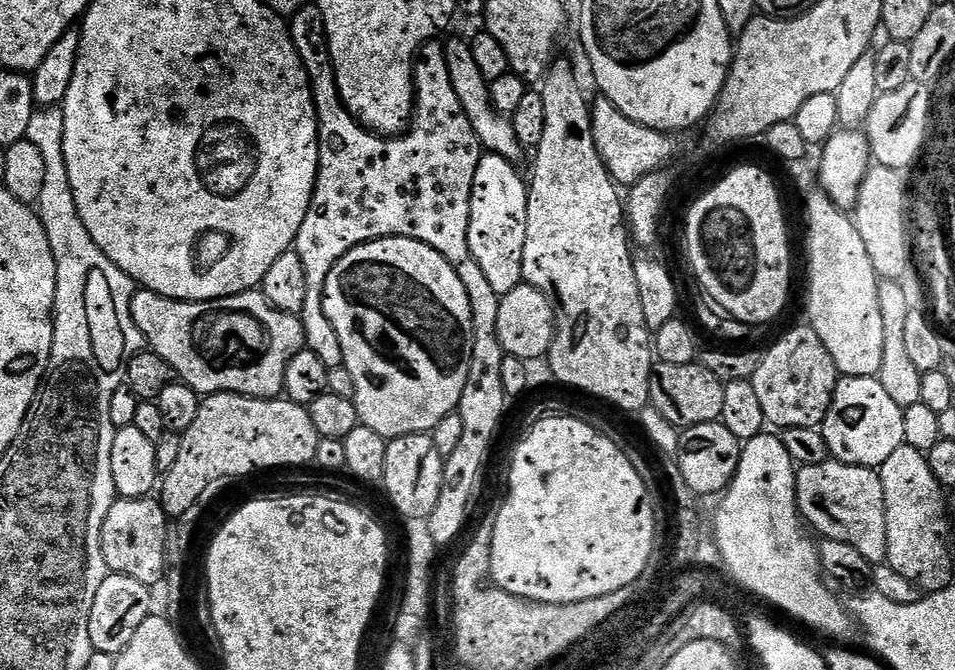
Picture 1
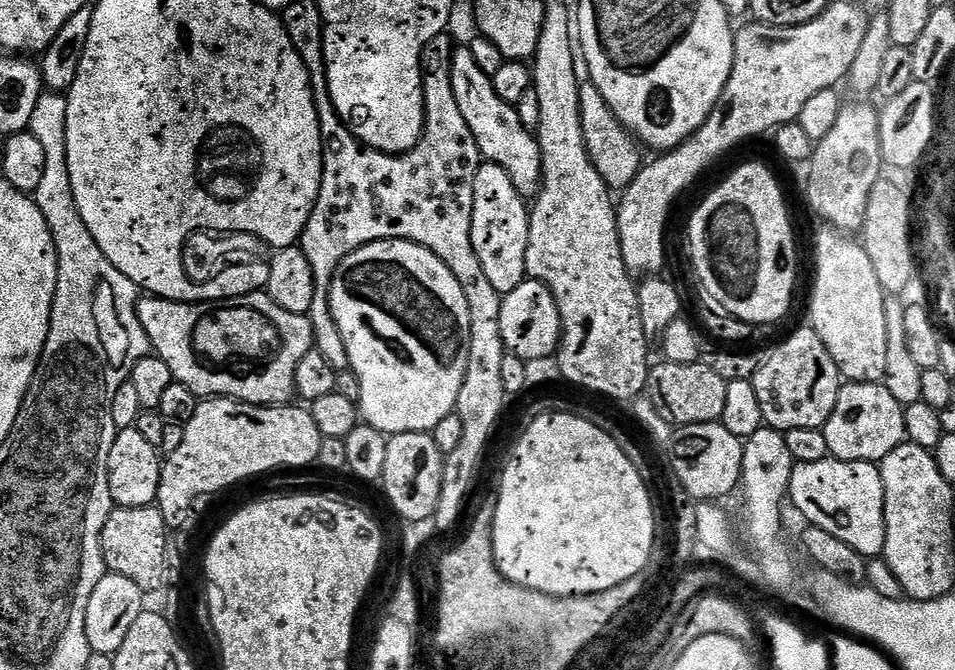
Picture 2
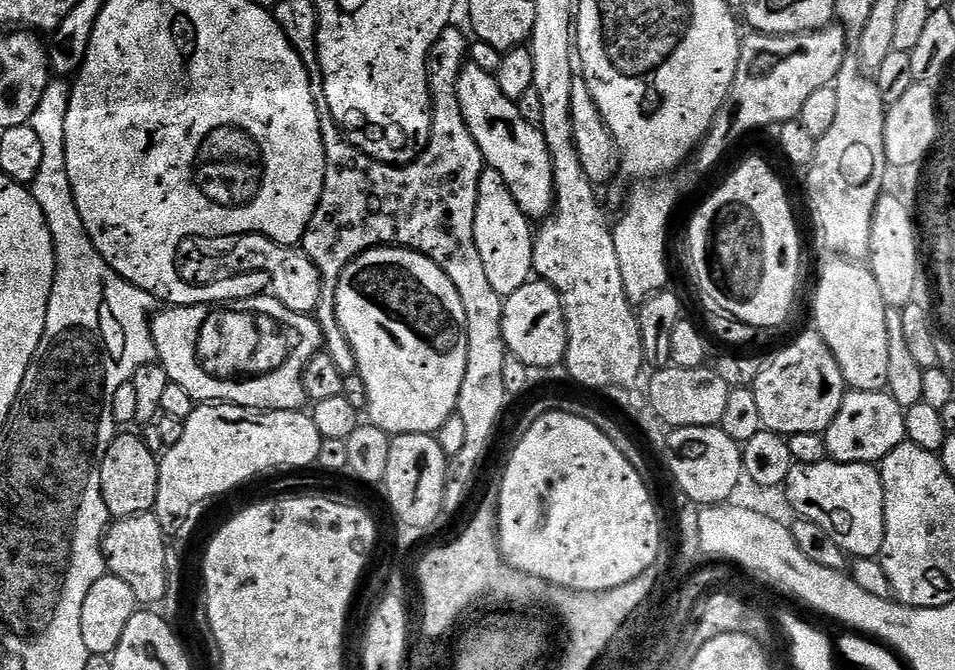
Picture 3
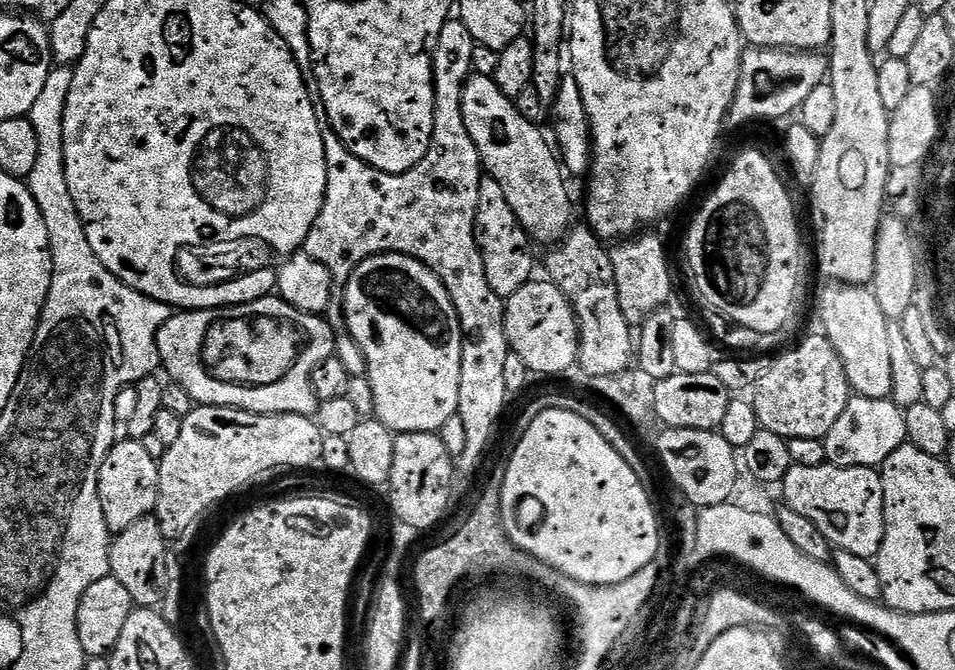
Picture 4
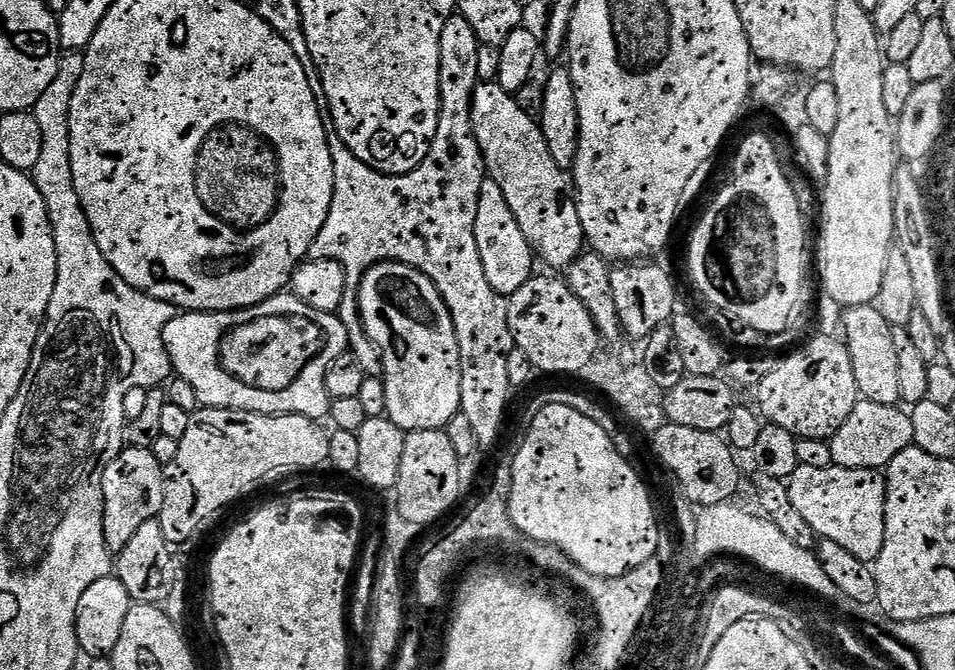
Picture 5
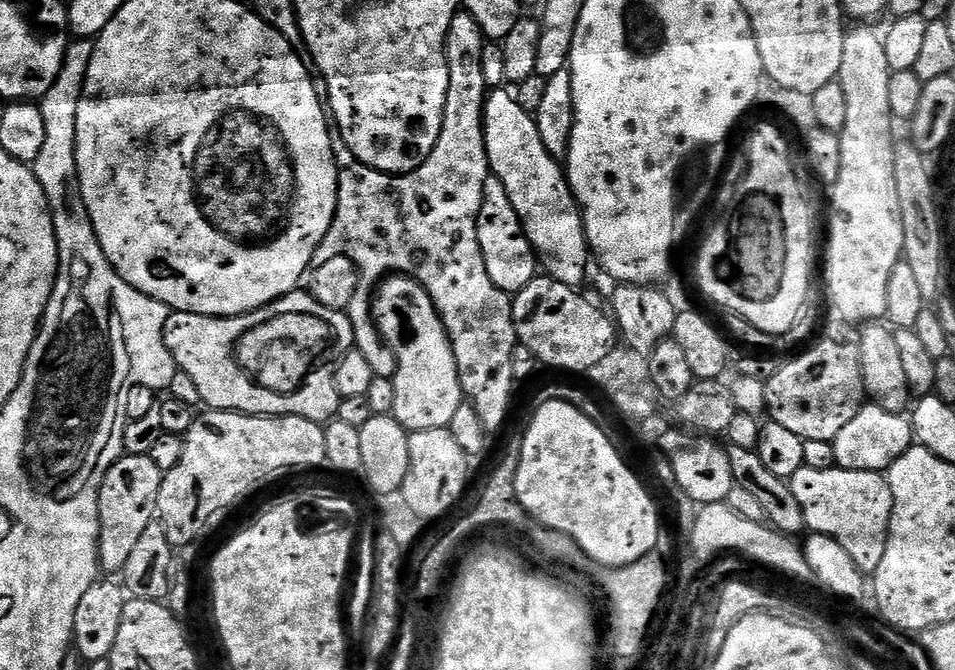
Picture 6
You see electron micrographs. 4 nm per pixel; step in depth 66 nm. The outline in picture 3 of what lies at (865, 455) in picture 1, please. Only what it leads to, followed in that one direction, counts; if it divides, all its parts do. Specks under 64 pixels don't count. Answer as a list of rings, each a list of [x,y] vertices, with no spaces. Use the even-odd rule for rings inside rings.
[[[848,390],[834,422],[823,433],[828,454],[838,464],[870,464],[886,459],[899,444],[905,443],[904,409],[891,392],[857,392]]]

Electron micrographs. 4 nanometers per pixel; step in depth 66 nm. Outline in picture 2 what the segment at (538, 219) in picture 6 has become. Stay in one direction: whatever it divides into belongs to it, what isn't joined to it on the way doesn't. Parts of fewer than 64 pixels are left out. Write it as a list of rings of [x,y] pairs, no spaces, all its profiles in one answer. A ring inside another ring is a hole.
[[[457,47],[453,51],[452,85],[454,98],[458,98],[458,110],[462,110],[462,118],[466,118],[466,126],[470,126],[470,134],[474,134],[474,142],[478,142],[481,157],[487,163],[502,166],[502,170],[510,174],[510,182],[514,182],[514,190],[518,190],[520,196],[535,197],[540,191],[542,174],[540,143],[535,135],[523,126],[515,107],[498,98],[492,85],[492,77],[482,74],[478,62],[474,62],[471,47]]]

